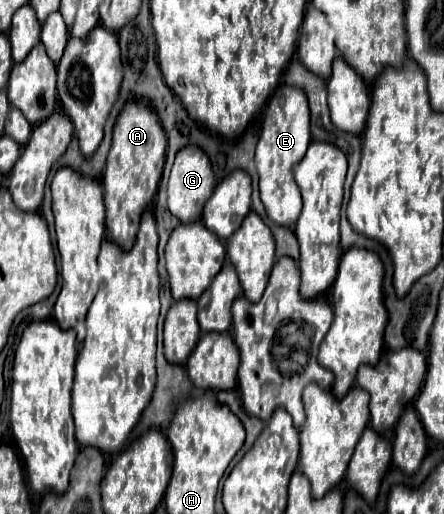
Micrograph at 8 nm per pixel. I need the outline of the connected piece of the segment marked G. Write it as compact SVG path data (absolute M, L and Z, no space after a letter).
M193 144L181 148L175 156L175 164L171 168L169 188L167 188L167 202L169 202L171 214L177 216L181 222L199 220L203 214L203 206L211 196L213 188L215 188L215 174L213 174L209 156L199 146L193 146Z

